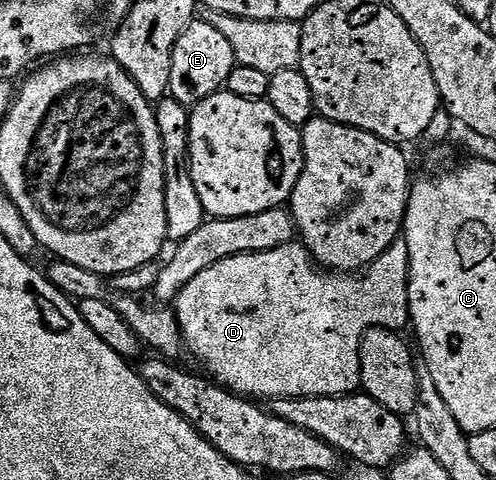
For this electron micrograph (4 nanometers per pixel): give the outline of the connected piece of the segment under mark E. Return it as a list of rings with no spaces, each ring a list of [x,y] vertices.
[[[194,21],[190,28],[186,28],[186,32],[182,32],[182,36],[178,36],[178,44],[174,44],[168,94],[178,100],[178,104],[194,107],[212,94],[221,93],[225,89],[230,72],[236,66],[234,48],[230,48],[226,36],[222,36],[218,28],[210,28],[206,21]]]

